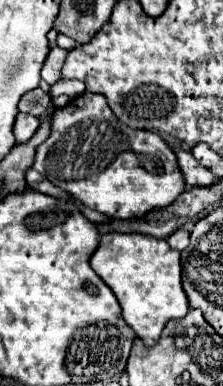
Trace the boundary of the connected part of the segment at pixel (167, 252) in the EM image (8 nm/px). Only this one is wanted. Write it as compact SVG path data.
M109 232L101 236L99 248L91 256L93 270L119 300L125 322L137 332L147 348L157 344L169 320L179 320L189 312L189 302L181 286L181 260L167 240L153 240L141 234Z

